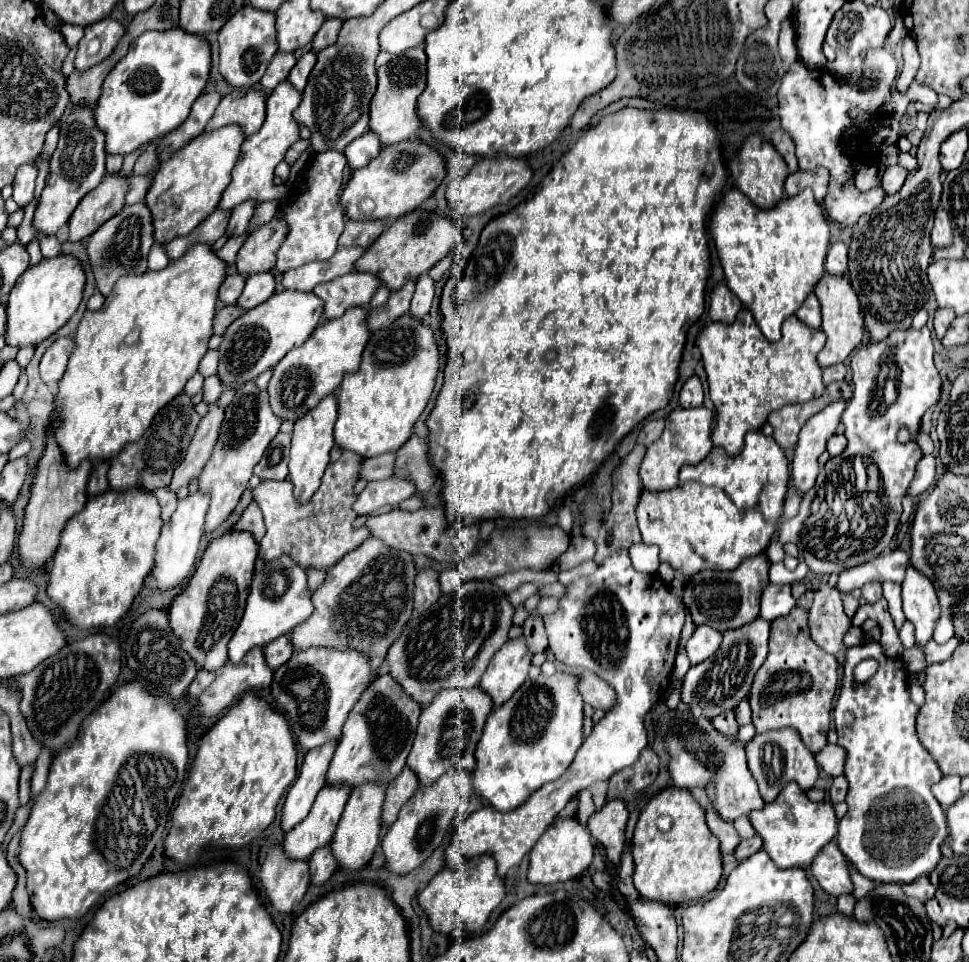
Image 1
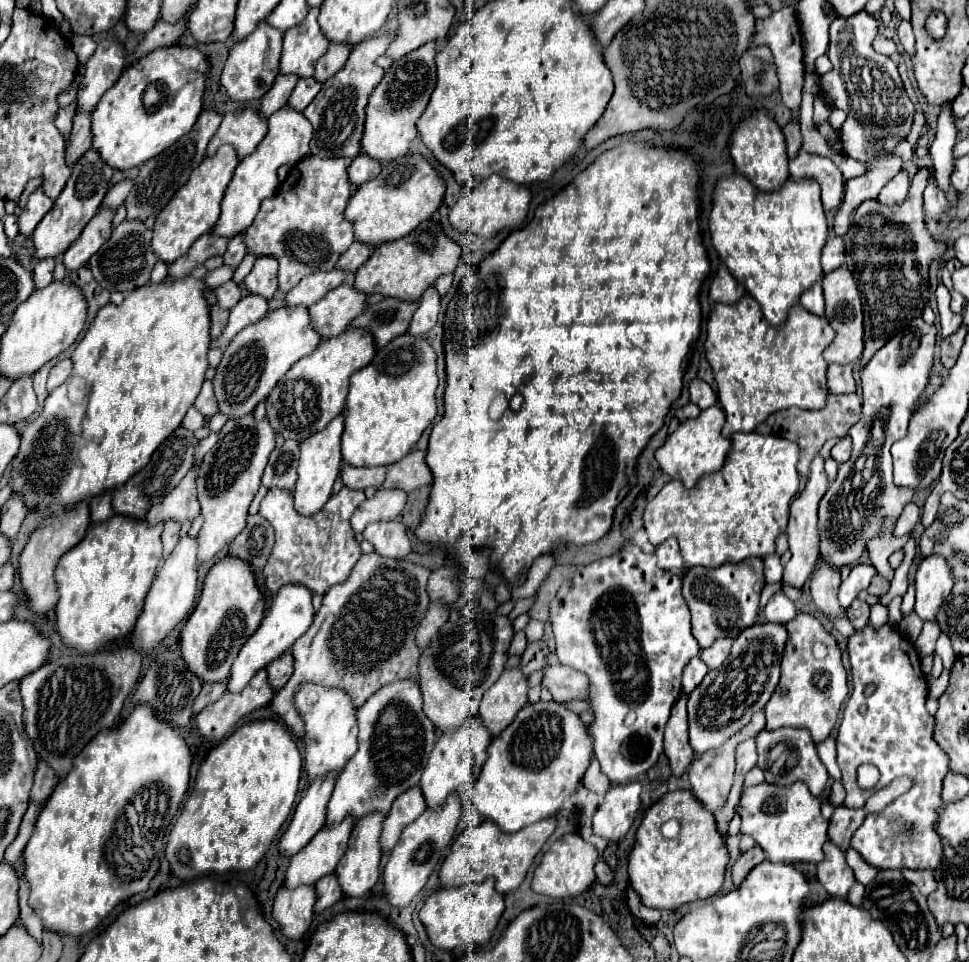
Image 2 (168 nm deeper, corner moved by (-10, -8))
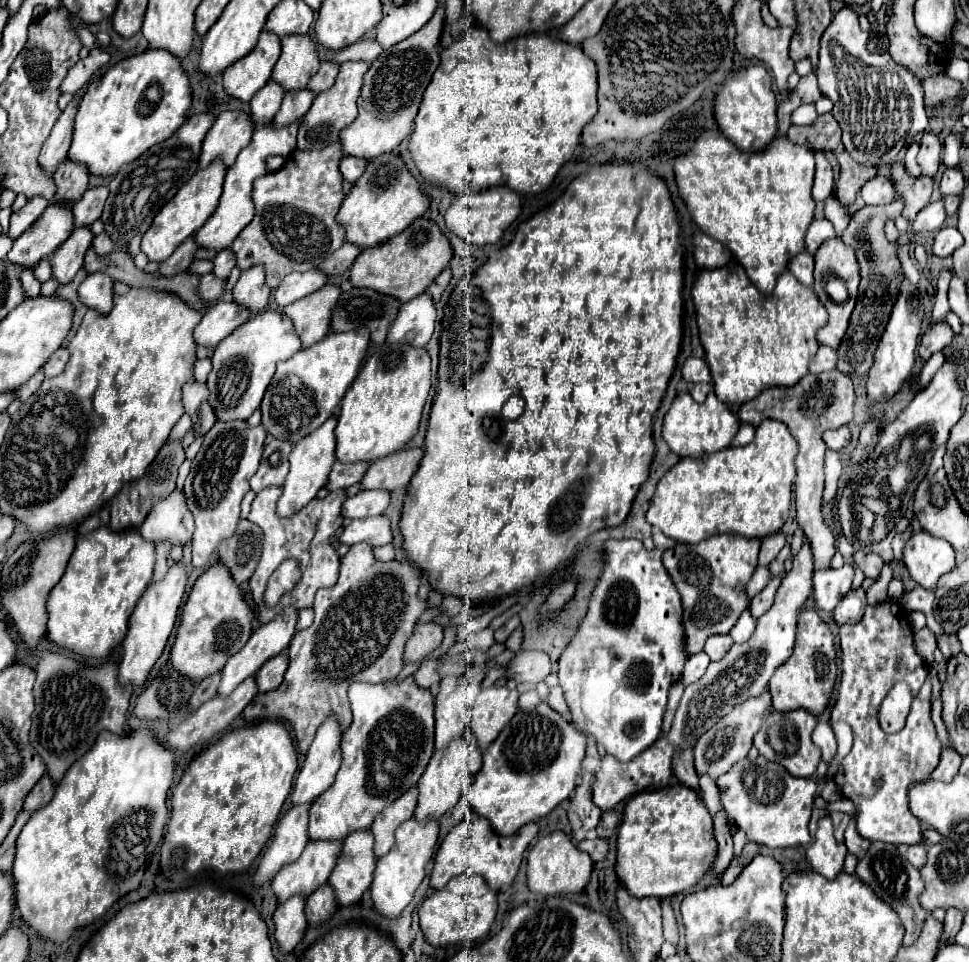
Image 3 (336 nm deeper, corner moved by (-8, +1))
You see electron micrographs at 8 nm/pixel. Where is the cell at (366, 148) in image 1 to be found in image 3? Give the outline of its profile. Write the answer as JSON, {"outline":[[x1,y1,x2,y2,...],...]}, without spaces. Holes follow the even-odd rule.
{"outline":[[346,155,342,161,340,161,340,171,342,171,342,177,350,183,354,183,366,169,366,159,360,159,360,157,352,157,352,155]]}

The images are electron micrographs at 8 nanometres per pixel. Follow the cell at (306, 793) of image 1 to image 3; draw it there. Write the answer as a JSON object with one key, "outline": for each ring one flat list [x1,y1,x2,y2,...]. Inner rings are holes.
{"outline":[[294,805,286,811,286,815,280,819,272,843,268,851,262,855,262,861,258,865,254,883,266,883,280,871,282,865,292,863,300,857,304,851,306,843,310,841,308,837,308,817,310,817,310,805]]}

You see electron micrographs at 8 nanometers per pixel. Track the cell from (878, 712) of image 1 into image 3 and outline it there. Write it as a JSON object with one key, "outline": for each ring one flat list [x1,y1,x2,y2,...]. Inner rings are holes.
{"outline":[[888,599,878,605,866,607,864,617,854,625,840,627,840,645,842,645,842,675,840,675,840,689,838,699,832,709,832,721,846,721,854,733,854,745,850,753,844,757,838,773,834,775,836,785,840,787,842,795,850,799,856,807,856,829,868,841,882,841,890,845,918,845,924,843,924,831,920,827,920,819,912,815,908,807,908,791,912,785,930,781,932,771,940,763,942,743,936,735,936,727,930,717,930,701,916,699,924,679,926,679,926,663,918,657,912,645,912,627,908,623,906,611,896,599],[904,681,910,685,914,693,912,701,912,721,906,721,904,729,898,733,884,733,878,723,878,709,886,693,898,683],[876,779,884,779,884,787,874,787]]}

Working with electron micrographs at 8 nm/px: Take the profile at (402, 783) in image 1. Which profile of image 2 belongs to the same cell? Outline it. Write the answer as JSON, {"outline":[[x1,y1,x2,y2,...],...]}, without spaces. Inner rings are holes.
{"outline":[[418,786,410,788,410,792,404,792,402,796,398,796,398,800,394,800,392,812,386,816,382,826,382,836,380,836,380,846,384,854,392,852,404,826,414,822,424,810,426,810,426,802]]}

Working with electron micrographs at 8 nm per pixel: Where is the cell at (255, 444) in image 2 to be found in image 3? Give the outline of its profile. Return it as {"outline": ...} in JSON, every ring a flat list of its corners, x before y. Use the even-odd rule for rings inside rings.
{"outline":[[242,419,216,421,216,425,204,435,204,443,194,457,192,471,184,483,184,495,188,509,194,515,196,531,192,537,192,565,202,567,208,563,214,549,234,535,240,519,240,501,250,491,250,477,258,471,266,439,262,425,250,427]]}

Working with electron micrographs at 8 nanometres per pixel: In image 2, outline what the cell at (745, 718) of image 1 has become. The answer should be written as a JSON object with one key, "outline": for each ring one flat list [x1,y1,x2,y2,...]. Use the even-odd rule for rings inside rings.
{"outline":[[760,710,752,716,748,728,744,728,742,732,736,732,726,744,710,750,710,752,704,752,704,754,698,754,698,758,692,762,690,766,690,786,692,786,692,794,706,806,710,808,712,812,718,810,724,802,726,802,726,796,732,788,732,780,734,780,734,768,736,768,736,762,734,762,734,754,736,754,736,746,748,738,754,738,758,736,766,726,766,717,764,710]]}

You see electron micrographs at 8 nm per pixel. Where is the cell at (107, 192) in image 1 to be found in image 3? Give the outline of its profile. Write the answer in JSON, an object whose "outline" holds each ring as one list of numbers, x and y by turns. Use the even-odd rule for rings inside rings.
{"outline":[[74,227,72,235,56,249,52,263,52,275,60,283,72,281,76,271,84,265,84,255,90,249,94,233,90,227]]}

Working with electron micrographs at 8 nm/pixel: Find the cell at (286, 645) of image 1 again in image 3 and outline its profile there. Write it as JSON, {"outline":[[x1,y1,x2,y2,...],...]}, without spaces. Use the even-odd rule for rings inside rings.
{"outline":[[276,655,276,659,270,659,268,663,264,663,264,667,260,667,260,671,256,673,256,681,258,681,258,689,260,693,264,691,272,691,276,689,286,673,288,667,288,655]]}

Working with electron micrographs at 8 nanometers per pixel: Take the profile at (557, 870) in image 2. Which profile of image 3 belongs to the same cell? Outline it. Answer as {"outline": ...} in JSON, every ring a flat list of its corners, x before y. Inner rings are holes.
{"outline":[[554,831,550,835,544,835,536,841,536,845,528,853,528,887,534,893,542,895,564,895,564,893,578,893,586,887,592,873,592,859,588,853,580,851,570,835,564,831]]}

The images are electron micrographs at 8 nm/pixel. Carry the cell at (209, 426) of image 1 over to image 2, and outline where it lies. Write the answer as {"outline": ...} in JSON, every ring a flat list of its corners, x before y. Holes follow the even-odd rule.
{"outline":[[194,468,192,472,188,472,182,482,154,508,150,508,150,512,146,514,146,522,150,526,156,524,166,524,166,522,178,522,184,524,186,520,194,522,200,514,200,504,196,498,196,472,198,468]]}

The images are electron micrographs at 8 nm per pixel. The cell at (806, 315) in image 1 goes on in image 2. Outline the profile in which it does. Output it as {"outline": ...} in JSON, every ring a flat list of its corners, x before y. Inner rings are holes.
{"outline":[[812,284,804,296,800,298,800,304,808,310,808,312,814,312,818,316,824,316,824,296,822,296,822,284]]}

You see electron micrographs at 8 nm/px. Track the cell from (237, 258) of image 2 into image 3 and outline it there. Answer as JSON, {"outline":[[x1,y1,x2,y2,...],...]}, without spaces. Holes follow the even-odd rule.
{"outline":[[226,247,226,249,216,253,216,257,214,257,214,273,218,277,226,279,234,265,236,265,236,255,234,255,234,251,230,247]]}

